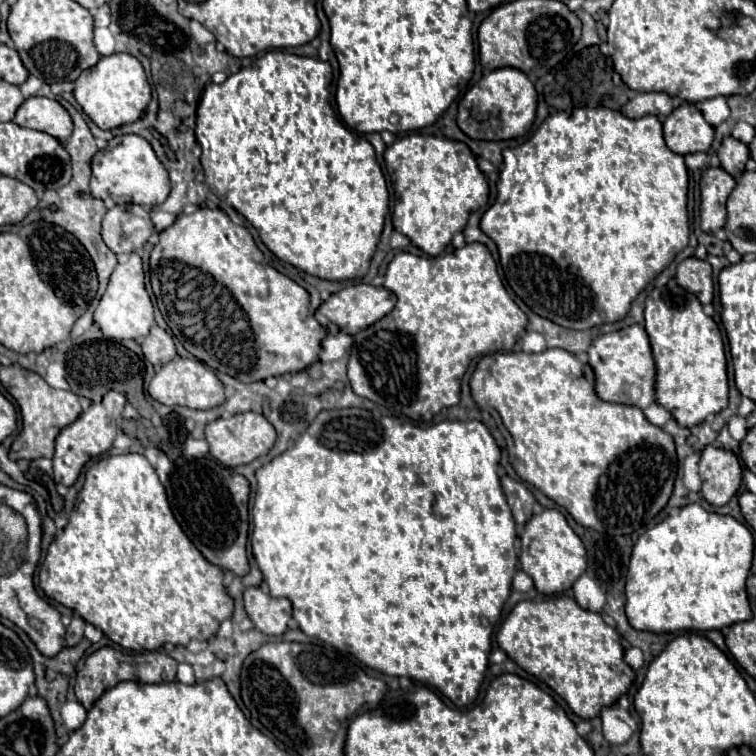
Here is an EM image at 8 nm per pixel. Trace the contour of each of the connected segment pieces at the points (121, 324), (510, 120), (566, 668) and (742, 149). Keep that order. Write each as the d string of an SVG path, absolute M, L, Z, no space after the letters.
M130 253L130 257L124 263L118 263L106 293L102 295L96 311L94 321L100 325L102 333L110 339L140 339L146 337L152 323L154 323L154 307L144 287L144 269L142 259L138 253Z
M514 67L494 69L484 75L460 101L458 105L458 127L474 139L486 141L504 141L522 137L528 133L530 125L534 123L538 107L538 95L532 81L526 77L524 71Z
M566 595L548 597L544 601L520 601L504 621L496 639L512 661L554 689L582 719L598 717L604 707L616 703L628 691L634 679L634 669L624 661L624 647L616 629L606 625L600 613L582 609Z
M726 137L718 149L718 159L720 159L720 165L730 173L734 175L736 179L744 173L744 167L746 167L746 161L750 159L750 149L748 145L744 145L742 141L734 139L734 137Z

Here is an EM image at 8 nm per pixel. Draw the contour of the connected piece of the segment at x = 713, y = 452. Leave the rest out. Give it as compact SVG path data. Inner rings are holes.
M704 447L700 457L702 495L710 505L726 505L742 483L742 467L732 451Z

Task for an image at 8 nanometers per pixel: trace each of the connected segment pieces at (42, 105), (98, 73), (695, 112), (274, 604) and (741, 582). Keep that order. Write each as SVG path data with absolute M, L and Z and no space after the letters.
M30 97L24 105L18 107L14 123L20 127L44 131L64 143L72 135L72 119L68 111L56 101L48 97Z
M112 53L108 57L100 57L100 61L94 67L82 71L74 83L76 101L100 129L114 129L134 123L152 99L152 89L148 85L144 67L130 53Z
M692 103L676 107L664 121L664 139L668 149L680 155L708 151L714 141L714 127Z
M248 587L244 591L244 605L254 627L262 633L282 635L288 629L292 617L292 603L288 599L276 599L260 587Z
M698 503L686 505L678 515L668 515L640 535L632 549L626 579L626 615L634 629L652 633L710 631L724 629L752 617L746 577L754 557L754 537L750 529L730 515L718 515L702 509Z

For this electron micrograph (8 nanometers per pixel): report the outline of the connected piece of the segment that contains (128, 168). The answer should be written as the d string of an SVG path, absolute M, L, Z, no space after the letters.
M118 135L108 141L108 147L98 151L92 159L92 195L98 199L112 199L114 203L138 203L144 207L160 205L170 193L168 171L156 157L152 145L140 135Z

